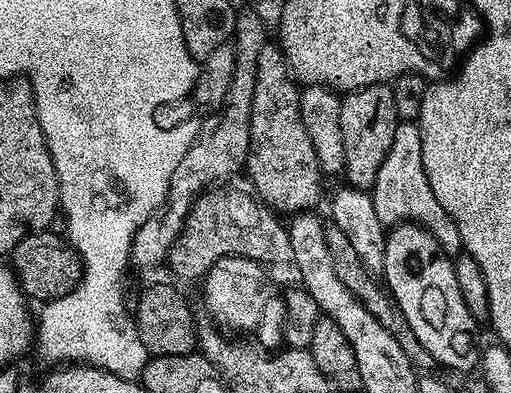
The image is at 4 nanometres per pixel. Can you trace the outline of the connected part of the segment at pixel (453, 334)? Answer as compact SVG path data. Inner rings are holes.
M399 223L386 234L387 257L383 283L394 303L407 317L407 325L415 333L419 345L427 349L434 364L442 363L453 371L469 371L480 364L482 344L477 344L479 321L471 317L463 293L459 293L459 284L455 282L453 259L427 233L427 229L415 223Z

